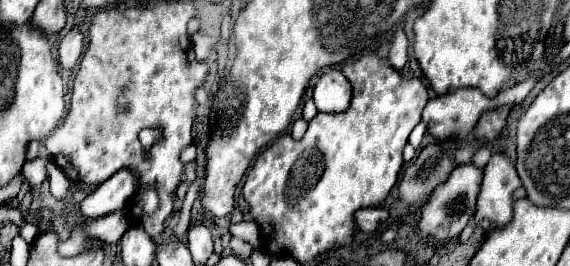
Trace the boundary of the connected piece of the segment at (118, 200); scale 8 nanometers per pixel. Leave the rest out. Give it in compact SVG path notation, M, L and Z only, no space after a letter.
M121 168L81 202L81 214L85 218L101 218L121 210L133 198L137 188L139 174L133 174L131 168Z

